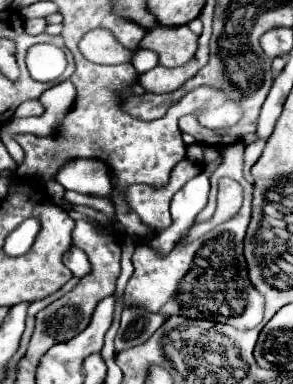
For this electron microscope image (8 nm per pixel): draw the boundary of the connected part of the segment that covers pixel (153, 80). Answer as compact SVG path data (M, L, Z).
M205 16L203 22L203 32L199 36L199 50L193 56L191 62L187 62L185 66L179 68L161 68L155 66L153 70L145 72L139 76L139 84L153 94L165 94L165 92L173 92L179 86L183 86L189 78L193 78L209 60L209 38L211 38L211 24L213 24L213 16Z

